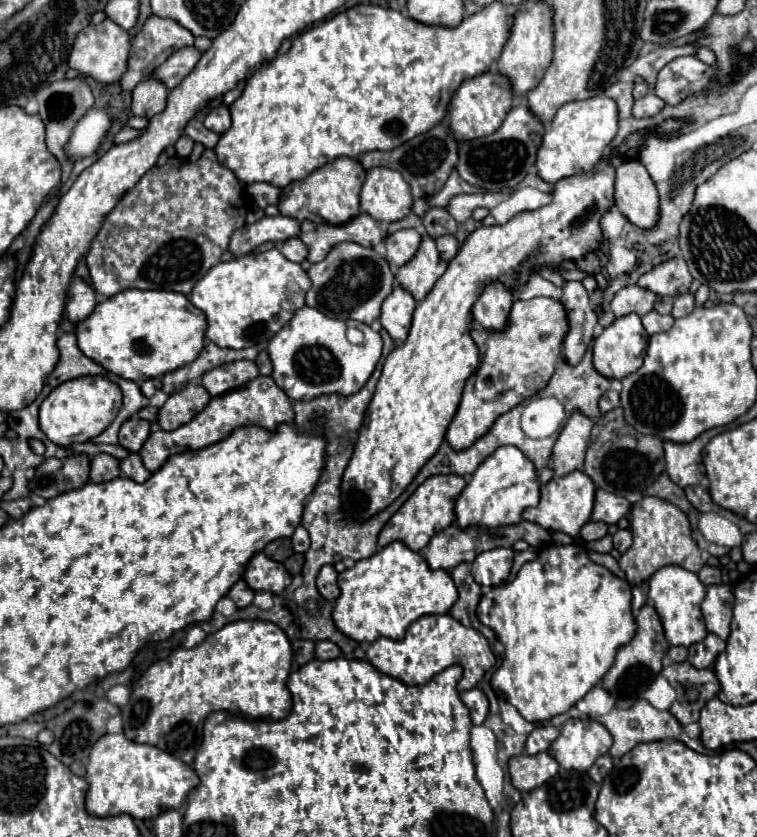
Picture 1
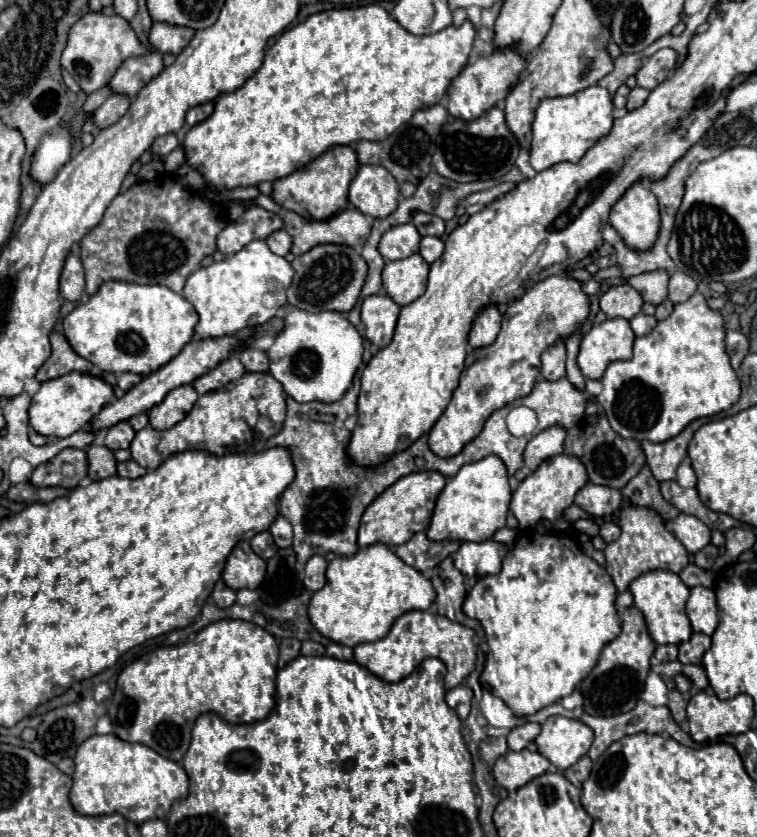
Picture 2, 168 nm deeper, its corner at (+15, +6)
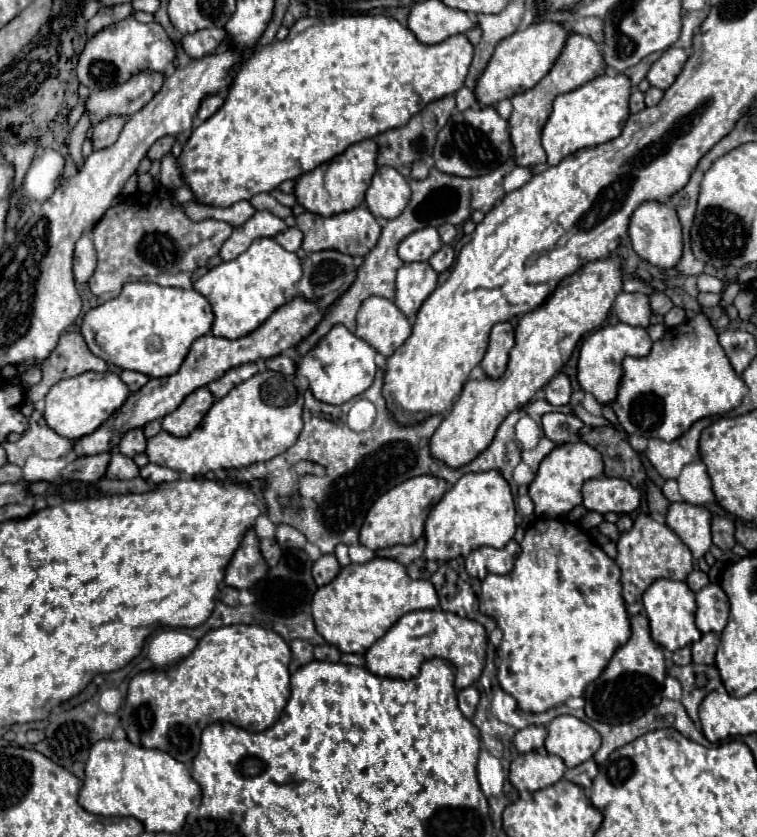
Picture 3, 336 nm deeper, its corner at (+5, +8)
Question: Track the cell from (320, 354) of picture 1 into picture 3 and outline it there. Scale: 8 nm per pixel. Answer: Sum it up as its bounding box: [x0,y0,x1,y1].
[298,325,376,405]

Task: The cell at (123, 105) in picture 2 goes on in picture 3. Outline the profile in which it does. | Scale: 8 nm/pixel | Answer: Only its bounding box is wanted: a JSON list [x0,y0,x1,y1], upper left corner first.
[92,117,124,149]

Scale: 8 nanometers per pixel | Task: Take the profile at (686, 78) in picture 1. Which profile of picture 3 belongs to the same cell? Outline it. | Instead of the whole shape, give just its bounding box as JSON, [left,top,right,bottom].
[646,47,688,91]

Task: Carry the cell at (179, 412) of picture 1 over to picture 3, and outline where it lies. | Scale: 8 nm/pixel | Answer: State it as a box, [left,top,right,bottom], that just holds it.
[162,387,214,437]

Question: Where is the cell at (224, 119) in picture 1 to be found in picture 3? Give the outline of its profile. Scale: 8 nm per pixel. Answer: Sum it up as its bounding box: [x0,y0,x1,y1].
[198,93,224,119]

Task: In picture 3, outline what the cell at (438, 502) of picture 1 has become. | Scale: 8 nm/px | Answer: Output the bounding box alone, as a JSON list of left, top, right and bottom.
[360,475,448,551]

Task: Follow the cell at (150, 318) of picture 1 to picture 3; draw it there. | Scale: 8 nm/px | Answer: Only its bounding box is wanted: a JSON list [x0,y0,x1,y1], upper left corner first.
[82,283,214,377]

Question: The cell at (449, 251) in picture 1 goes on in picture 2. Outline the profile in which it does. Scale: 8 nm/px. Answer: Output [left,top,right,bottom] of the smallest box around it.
[420,237,444,263]

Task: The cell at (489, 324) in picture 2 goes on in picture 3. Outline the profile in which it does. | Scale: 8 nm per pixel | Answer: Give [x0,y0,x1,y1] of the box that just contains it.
[482,323,514,379]

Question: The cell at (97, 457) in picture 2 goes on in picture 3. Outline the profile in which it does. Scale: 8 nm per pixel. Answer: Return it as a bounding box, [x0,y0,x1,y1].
[106,453,140,479]

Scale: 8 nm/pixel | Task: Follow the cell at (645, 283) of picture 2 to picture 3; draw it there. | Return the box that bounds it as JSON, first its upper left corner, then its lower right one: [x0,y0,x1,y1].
[650,291,672,315]

